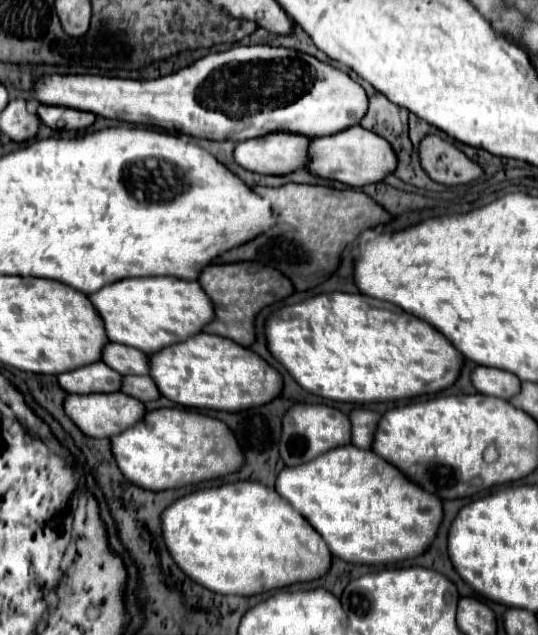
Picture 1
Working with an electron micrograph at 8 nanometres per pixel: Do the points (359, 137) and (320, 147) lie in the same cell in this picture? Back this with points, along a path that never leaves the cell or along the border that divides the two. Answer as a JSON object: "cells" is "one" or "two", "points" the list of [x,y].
{"cells":"one","points":[[339,143]]}

